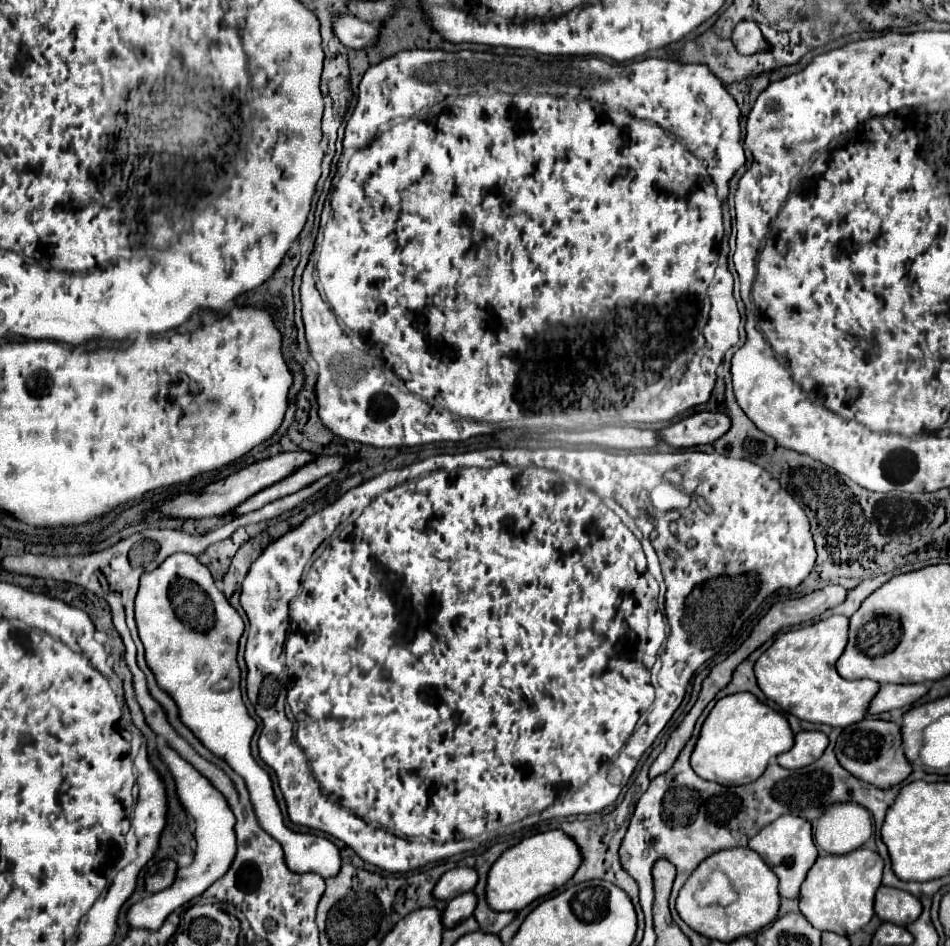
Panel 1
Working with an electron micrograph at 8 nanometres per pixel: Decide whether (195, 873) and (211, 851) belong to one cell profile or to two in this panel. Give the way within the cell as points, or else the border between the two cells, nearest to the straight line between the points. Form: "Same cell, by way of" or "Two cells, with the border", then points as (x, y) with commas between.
Same cell, by way of (202, 862)

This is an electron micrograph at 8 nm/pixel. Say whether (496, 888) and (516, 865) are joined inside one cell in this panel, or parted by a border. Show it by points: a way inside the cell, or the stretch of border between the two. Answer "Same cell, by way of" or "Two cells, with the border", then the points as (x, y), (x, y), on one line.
Same cell, by way of (509, 881)

